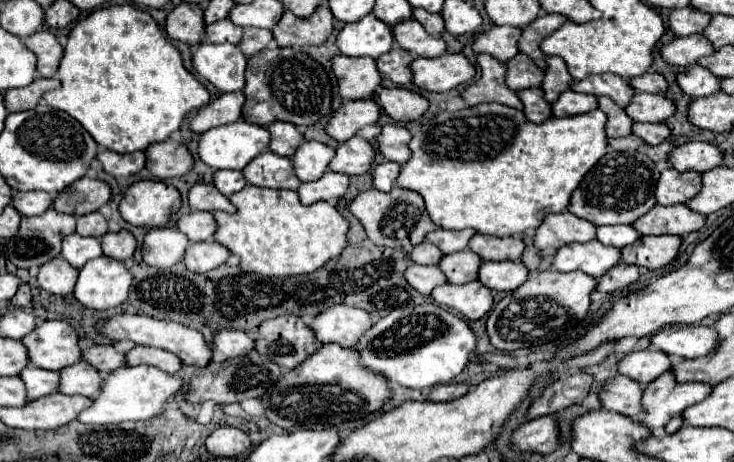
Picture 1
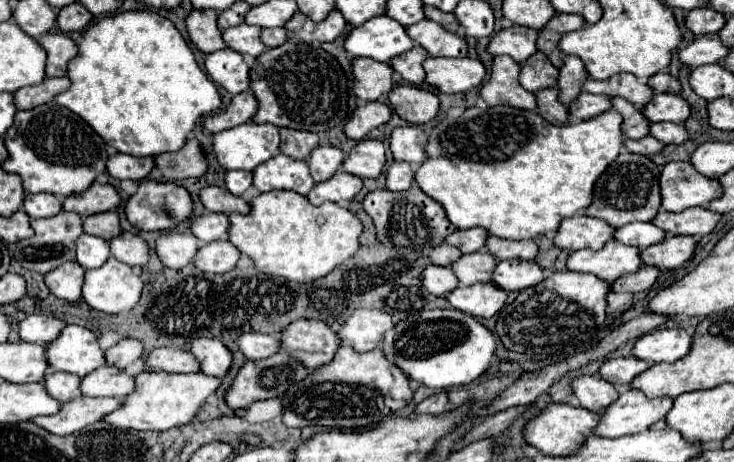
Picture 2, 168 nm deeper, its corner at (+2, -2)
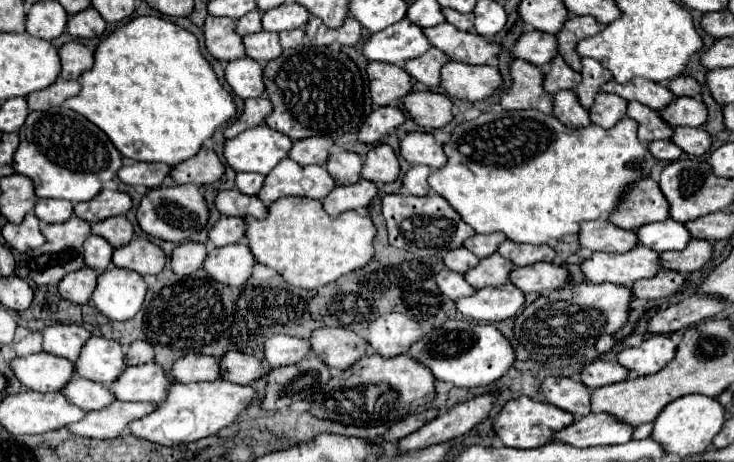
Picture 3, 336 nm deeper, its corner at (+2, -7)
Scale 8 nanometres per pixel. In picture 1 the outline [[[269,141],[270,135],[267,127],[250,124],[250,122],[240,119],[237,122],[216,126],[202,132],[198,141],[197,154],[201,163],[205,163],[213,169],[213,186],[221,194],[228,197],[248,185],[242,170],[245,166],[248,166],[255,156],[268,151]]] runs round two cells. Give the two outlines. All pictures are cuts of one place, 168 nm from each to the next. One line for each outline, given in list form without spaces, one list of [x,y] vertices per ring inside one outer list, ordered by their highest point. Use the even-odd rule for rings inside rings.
[[[240,119],[237,122],[216,126],[202,132],[198,141],[197,154],[200,162],[210,166],[213,171],[221,171],[221,169],[242,171],[255,156],[268,151],[269,141],[270,135],[267,127],[250,124]]]
[[[226,169],[214,171],[212,183],[217,191],[227,197],[241,191],[242,188],[248,185],[242,171],[229,171]]]

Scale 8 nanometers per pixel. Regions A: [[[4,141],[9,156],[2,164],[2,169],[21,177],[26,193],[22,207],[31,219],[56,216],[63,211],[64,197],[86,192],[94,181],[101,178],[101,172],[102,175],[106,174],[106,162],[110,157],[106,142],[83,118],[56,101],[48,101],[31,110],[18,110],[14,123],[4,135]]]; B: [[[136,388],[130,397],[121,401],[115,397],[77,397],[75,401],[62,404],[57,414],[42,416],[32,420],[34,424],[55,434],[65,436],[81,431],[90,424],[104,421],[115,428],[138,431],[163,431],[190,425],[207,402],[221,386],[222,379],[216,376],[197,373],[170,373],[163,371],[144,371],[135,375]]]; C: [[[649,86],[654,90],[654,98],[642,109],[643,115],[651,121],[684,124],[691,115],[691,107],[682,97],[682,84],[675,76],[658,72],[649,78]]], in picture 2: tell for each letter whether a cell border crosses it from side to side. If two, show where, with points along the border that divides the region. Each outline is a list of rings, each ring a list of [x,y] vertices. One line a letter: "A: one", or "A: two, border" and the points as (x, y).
A: two, border (26, 193), (48, 192), (58, 194), (62, 198)
B: two, border (122, 400), (122, 404), (108, 413), (103, 420)
C: two, border (654, 93), (669, 92), (681, 95)

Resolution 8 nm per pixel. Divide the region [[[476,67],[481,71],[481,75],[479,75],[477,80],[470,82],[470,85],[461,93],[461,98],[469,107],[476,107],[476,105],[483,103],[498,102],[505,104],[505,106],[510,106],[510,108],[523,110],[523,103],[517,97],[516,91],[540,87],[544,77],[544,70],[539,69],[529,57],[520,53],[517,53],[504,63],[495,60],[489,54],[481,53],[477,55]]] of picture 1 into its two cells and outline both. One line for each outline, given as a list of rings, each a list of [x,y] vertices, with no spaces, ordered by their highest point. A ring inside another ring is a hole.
[[[486,53],[477,55],[476,67],[481,71],[481,75],[477,80],[470,82],[470,85],[461,93],[461,98],[469,107],[476,105],[498,102],[523,110],[523,103],[517,97],[517,93],[509,90],[505,84],[506,67],[505,63],[501,63],[493,56]]]
[[[517,53],[505,63],[505,84],[509,90],[516,92],[526,88],[540,87],[544,70],[538,68],[526,55]]]

